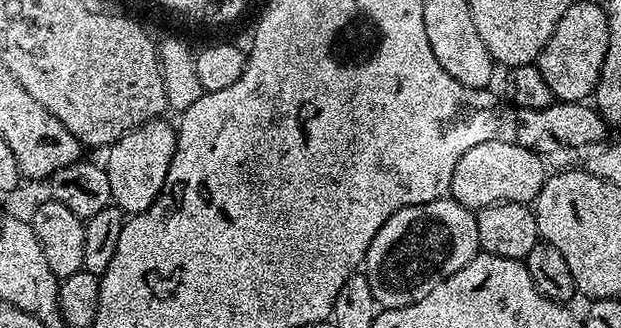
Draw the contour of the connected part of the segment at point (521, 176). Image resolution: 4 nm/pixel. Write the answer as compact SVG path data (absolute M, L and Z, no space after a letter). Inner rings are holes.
M506 142L473 146L461 154L461 162L453 170L449 196L463 208L496 208L503 204L530 205L539 192L540 177L535 177L531 167L536 157Z

